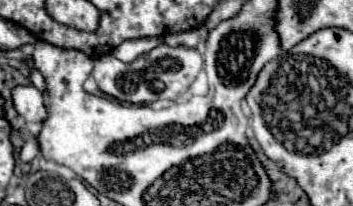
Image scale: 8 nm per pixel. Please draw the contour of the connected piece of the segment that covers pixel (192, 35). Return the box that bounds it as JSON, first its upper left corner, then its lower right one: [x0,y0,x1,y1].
[164,26,208,48]

